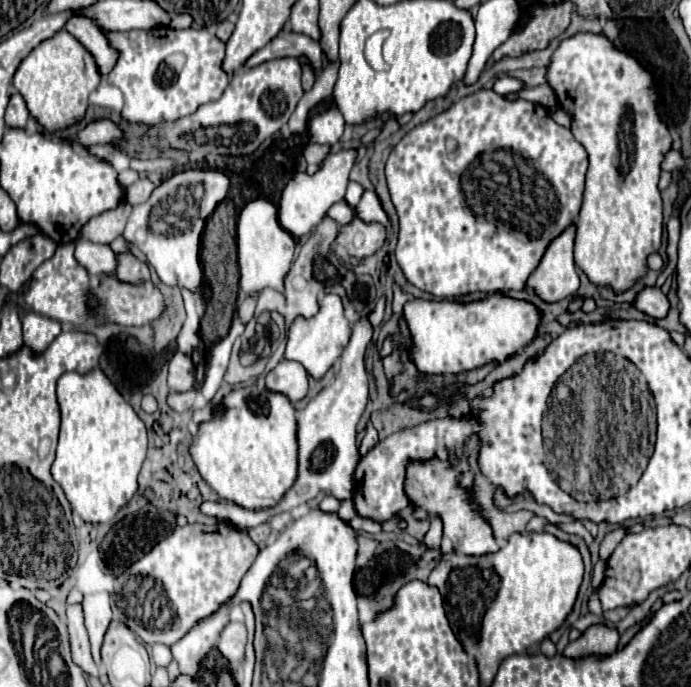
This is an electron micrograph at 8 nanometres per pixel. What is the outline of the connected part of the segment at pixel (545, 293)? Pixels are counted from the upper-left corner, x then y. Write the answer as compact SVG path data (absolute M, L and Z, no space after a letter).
M574 226L566 228L566 232L562 232L562 236L558 236L558 240L550 244L540 266L528 278L526 288L534 290L536 296L548 304L574 296L580 287L580 279L572 258L572 250Z

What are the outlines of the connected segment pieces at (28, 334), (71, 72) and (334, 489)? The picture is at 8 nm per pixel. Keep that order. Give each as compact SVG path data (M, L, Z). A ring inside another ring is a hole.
M28 312L22 318L22 330L24 330L24 344L34 352L44 352L46 346L58 336L58 332L62 332L62 326L52 318Z
M62 30L58 36L44 40L34 48L20 64L14 74L14 88L22 94L28 112L48 130L60 130L76 120L80 120L88 108L88 96L100 84L102 76L98 76L98 68L94 68L94 58L70 32Z
M368 314L360 316L354 324L350 344L346 346L346 352L340 358L340 370L336 372L332 384L322 388L300 412L298 416L298 444L300 444L298 480L294 482L290 492L286 492L282 502L262 512L250 512L230 502L204 502L202 504L204 514L216 516L218 520L224 520L230 526L250 530L264 524L268 516L306 504L308 500L316 498L318 492L328 492L332 496L354 494L354 470L360 460L360 452L356 446L356 424L368 402L368 376L364 370L364 352L368 344L372 342L372 334L374 334L374 328L368 320Z

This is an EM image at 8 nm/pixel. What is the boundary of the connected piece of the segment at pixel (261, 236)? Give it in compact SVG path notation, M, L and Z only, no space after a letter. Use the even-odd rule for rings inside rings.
M258 198L248 202L238 218L238 262L240 262L240 290L244 294L258 296L264 288L284 292L284 278L294 258L294 238L278 224L276 206Z

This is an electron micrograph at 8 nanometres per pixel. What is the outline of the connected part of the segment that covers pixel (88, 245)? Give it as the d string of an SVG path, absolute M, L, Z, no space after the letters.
M78 240L74 256L92 276L100 276L102 272L108 274L108 276L116 274L118 258L110 250L110 246L94 244L94 242L88 242L88 240Z

